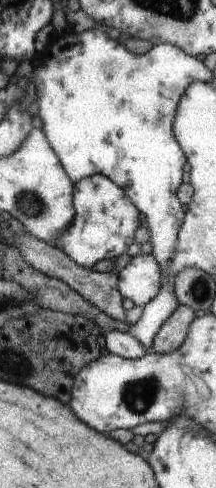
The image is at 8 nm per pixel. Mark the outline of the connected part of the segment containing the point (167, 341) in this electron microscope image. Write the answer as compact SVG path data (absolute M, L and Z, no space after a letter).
M179 305L172 316L160 327L152 340L150 352L156 354L170 354L182 346L188 334L189 326L195 319L195 310L189 306Z

